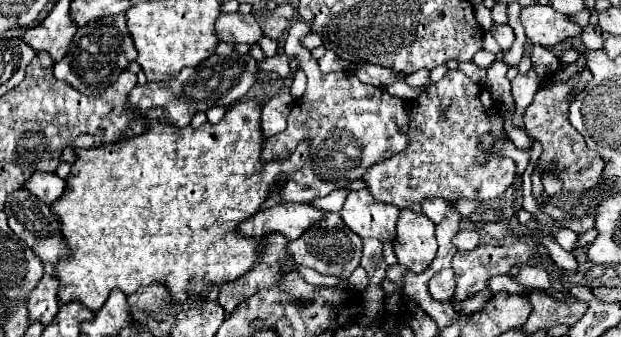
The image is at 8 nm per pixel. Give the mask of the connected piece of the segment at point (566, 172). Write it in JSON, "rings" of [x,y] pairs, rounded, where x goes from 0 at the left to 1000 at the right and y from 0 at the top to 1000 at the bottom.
{"rings":[[[939,205],[932,223],[926,223],[913,246],[890,240],[884,258],[874,258],[865,270],[858,306],[845,329],[845,377],[849,377],[852,401],[874,430],[874,460],[868,472],[868,490],[871,490],[871,501],[881,501],[887,490],[894,496],[894,519],[907,531],[907,567],[939,573],[939,567],[955,561],[958,549],[965,549],[965,531],[968,531],[968,513],[974,496],[971,472],[945,436],[942,412],[932,401],[929,383],[919,377],[916,347],[913,347],[913,323],[919,306],[913,294],[913,276],[939,270],[948,234],[952,234],[948,205]]]}

